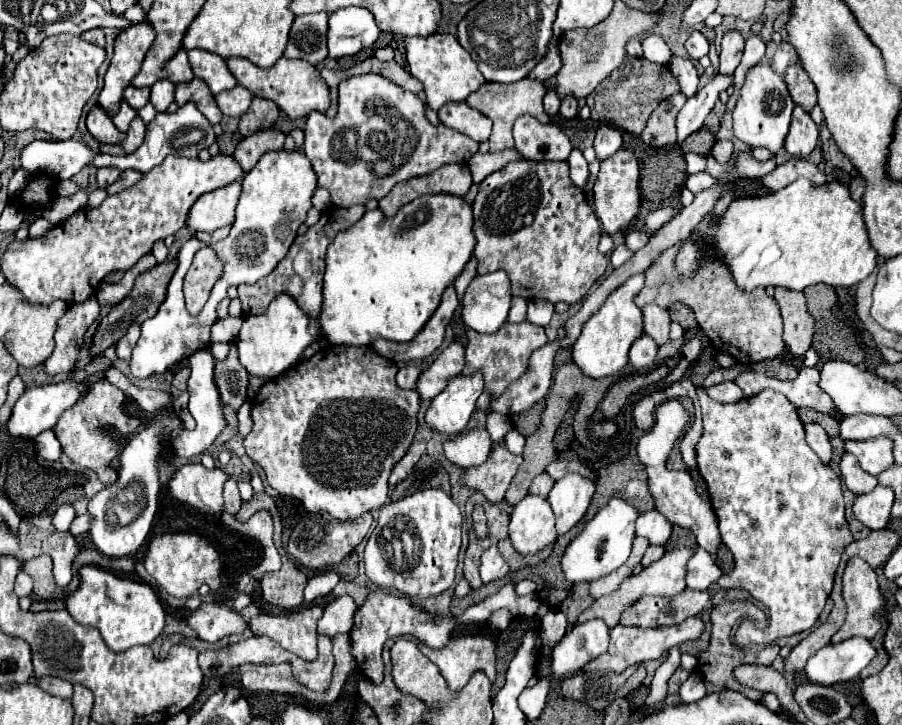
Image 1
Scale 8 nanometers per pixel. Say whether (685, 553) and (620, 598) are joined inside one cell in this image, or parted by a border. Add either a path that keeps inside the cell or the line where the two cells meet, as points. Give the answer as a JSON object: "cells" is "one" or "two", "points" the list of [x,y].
{"cells":"one","points":[[654,578]]}

